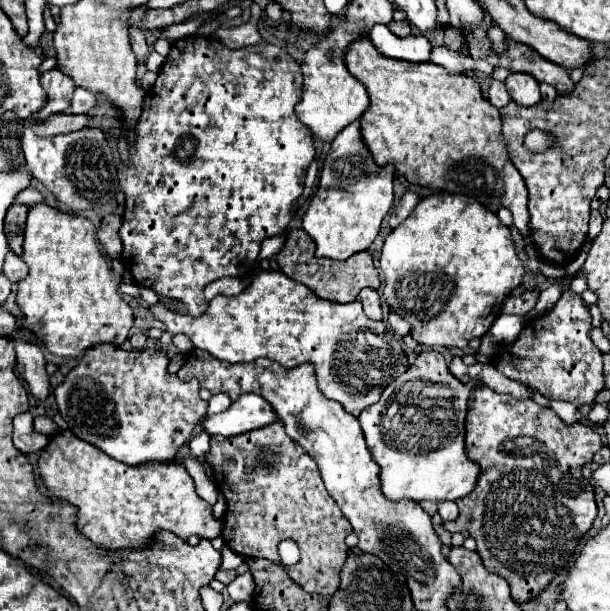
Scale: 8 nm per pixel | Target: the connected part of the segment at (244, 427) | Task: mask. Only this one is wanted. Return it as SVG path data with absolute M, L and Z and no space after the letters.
M242 395L238 401L234 401L226 411L218 415L208 415L202 421L202 429L214 437L236 437L242 433L248 433L252 429L260 429L276 421L278 417L270 409L268 401L260 399L258 395Z

